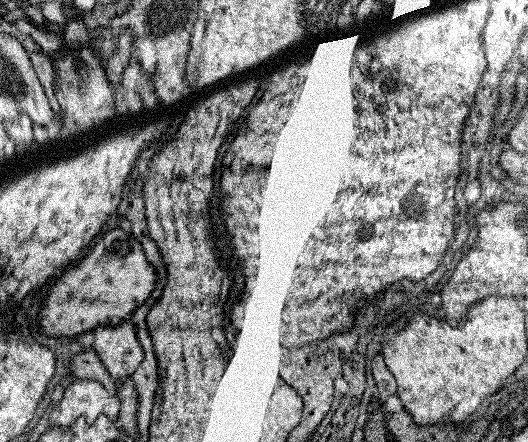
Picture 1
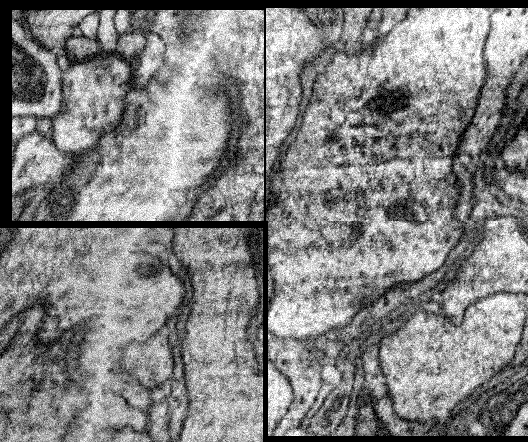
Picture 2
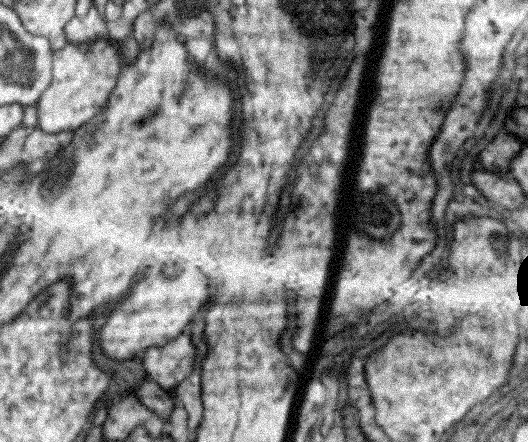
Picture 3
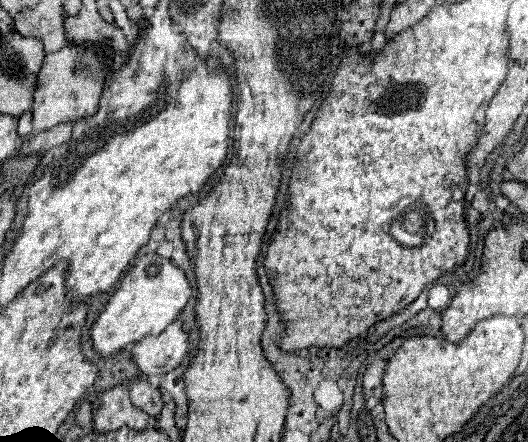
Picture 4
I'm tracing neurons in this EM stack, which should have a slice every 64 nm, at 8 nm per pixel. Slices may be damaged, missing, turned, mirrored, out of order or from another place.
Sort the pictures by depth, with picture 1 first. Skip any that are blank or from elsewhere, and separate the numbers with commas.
1, 2, 3, 4

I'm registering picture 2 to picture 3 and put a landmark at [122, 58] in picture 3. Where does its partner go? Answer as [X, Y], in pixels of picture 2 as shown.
[128, 76]

